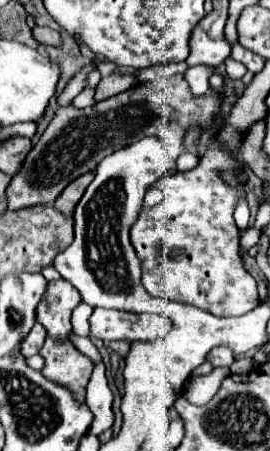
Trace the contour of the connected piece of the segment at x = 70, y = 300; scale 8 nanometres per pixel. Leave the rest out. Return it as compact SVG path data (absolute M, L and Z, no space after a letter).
M64 279L48 285L48 295L38 305L38 323L42 323L54 341L70 341L72 311L82 301L80 293Z

